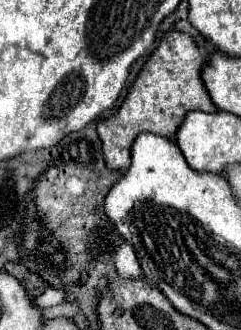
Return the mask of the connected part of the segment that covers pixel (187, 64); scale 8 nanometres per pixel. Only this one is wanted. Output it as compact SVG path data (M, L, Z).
M170 31L160 39L158 49L152 53L148 63L142 67L134 81L126 101L114 117L98 123L98 135L104 147L104 159L108 169L128 169L132 163L132 145L140 133L154 133L164 139L174 139L178 127L190 111L216 113L208 89L202 81L202 69L206 59L200 55L194 41L180 31Z

